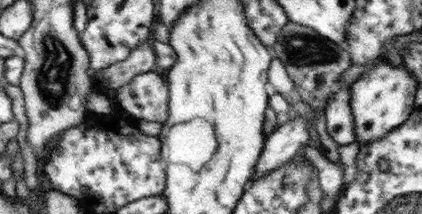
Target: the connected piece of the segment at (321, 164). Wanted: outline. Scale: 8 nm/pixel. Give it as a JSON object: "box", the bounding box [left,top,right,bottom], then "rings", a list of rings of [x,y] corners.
{"box":[303,144,345,196],"rings":[[[309,144],[303,149],[306,155],[306,161],[311,162],[318,170],[318,179],[321,183],[323,196],[335,196],[343,188],[345,183],[345,166],[344,170],[341,165],[335,165],[330,162],[325,153]]]}

